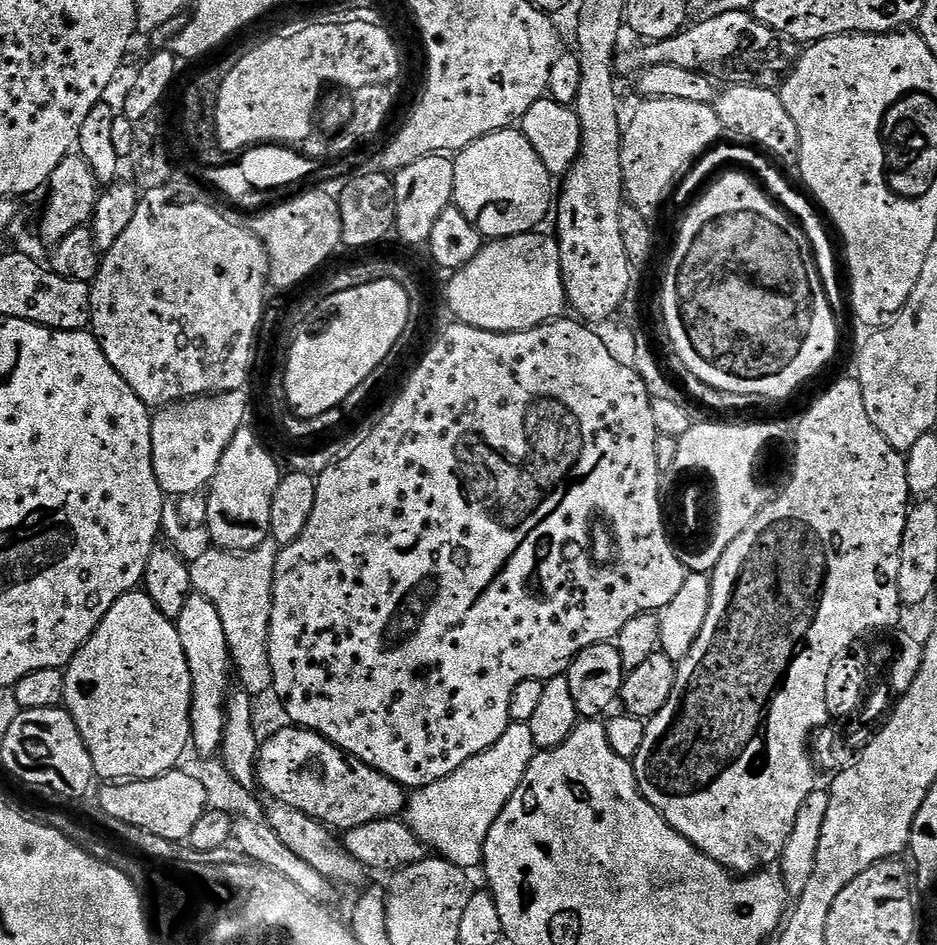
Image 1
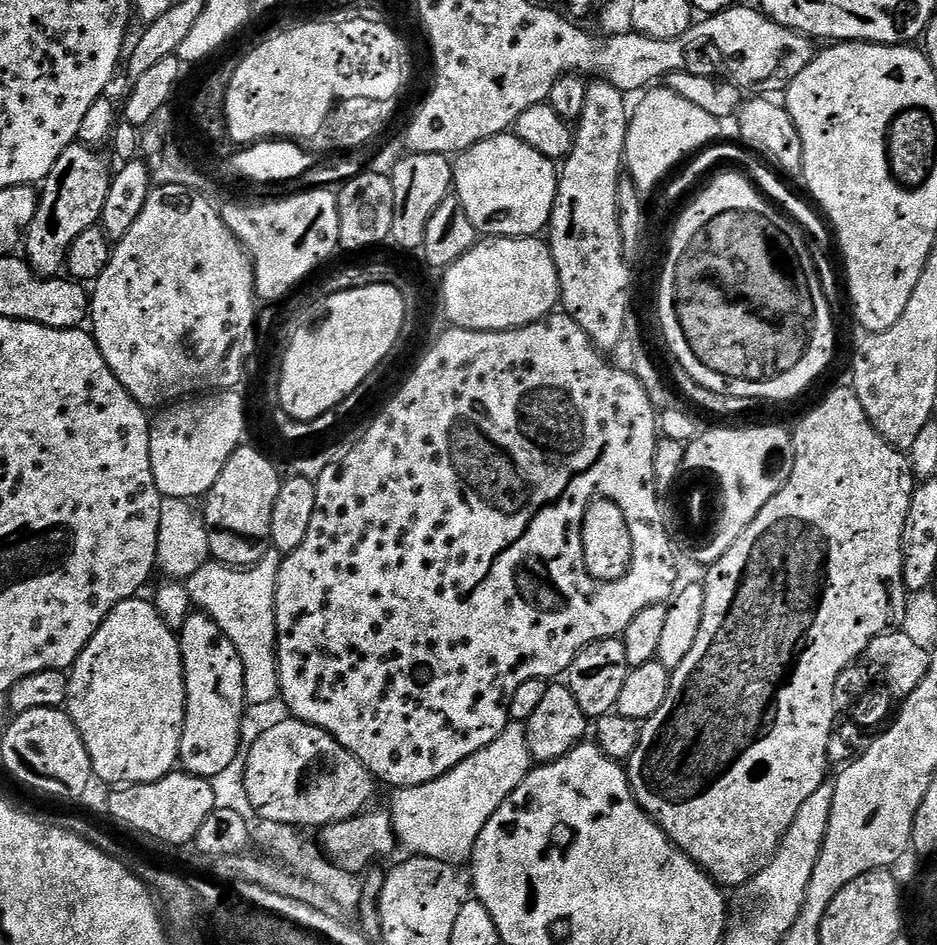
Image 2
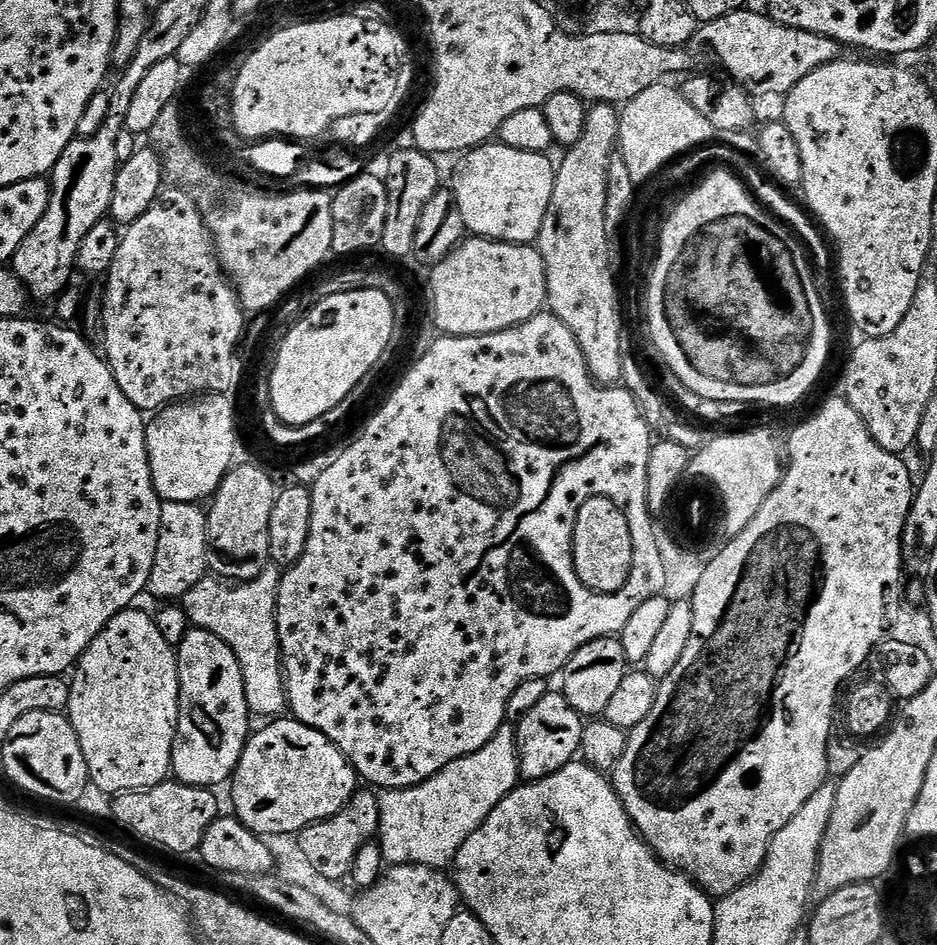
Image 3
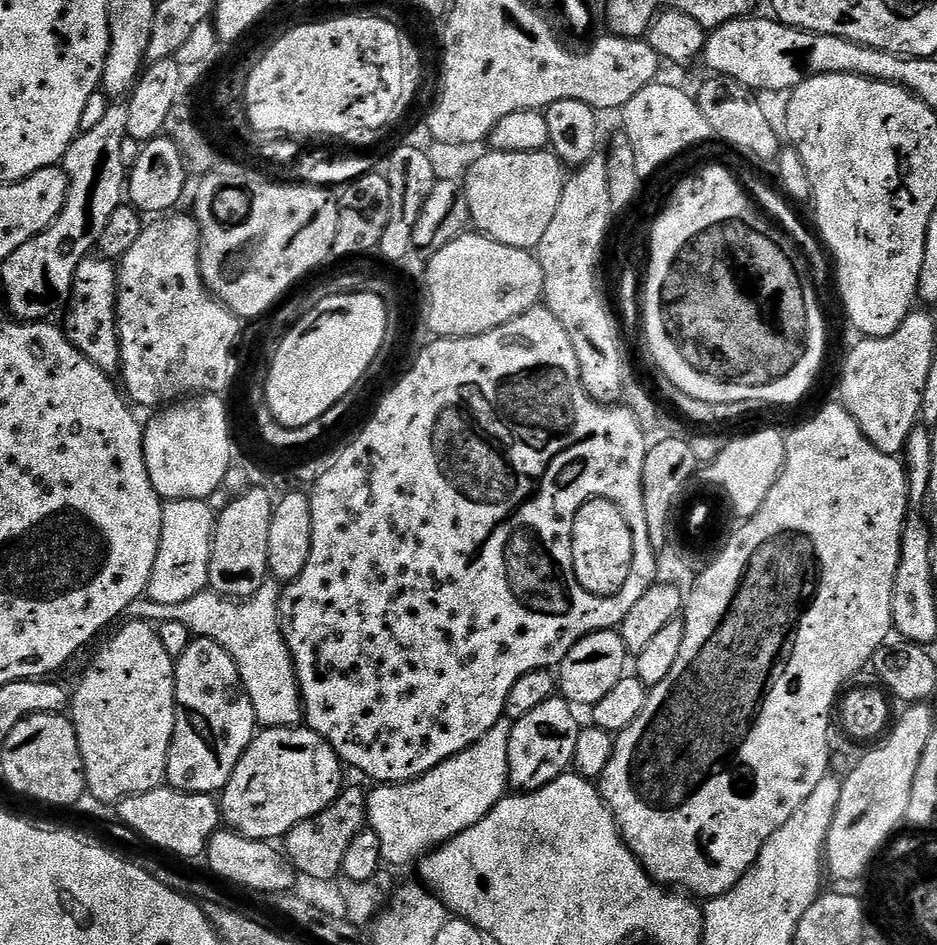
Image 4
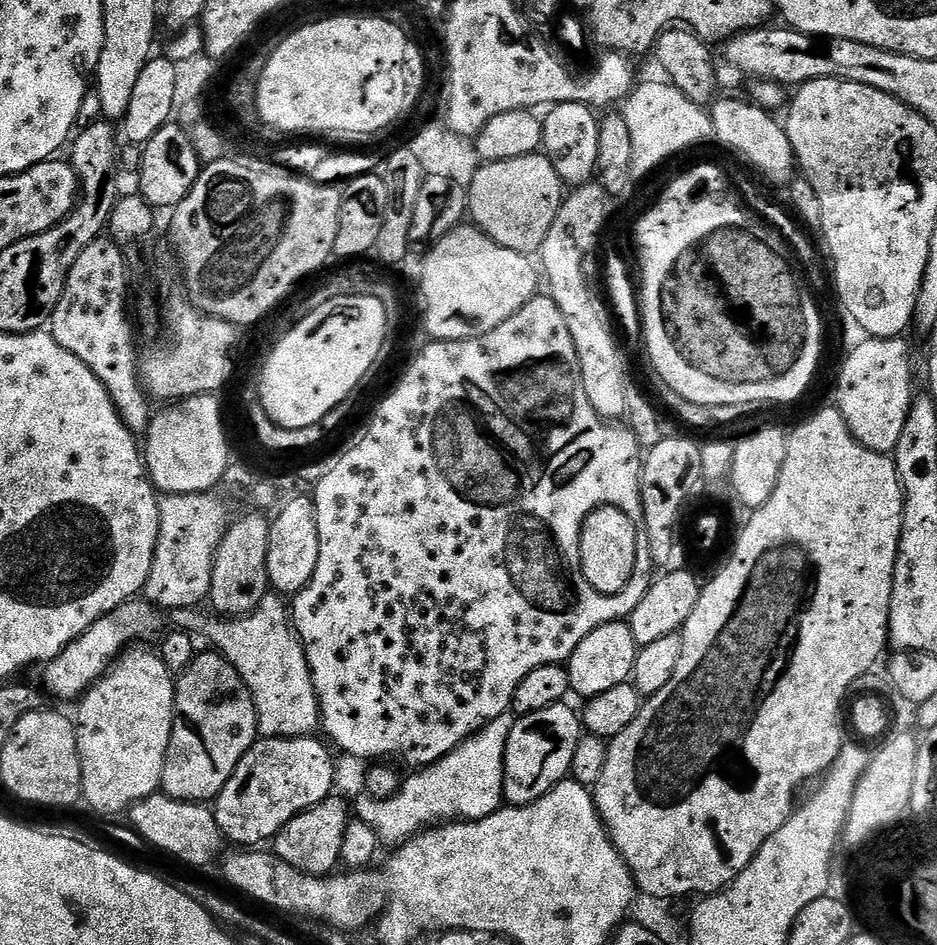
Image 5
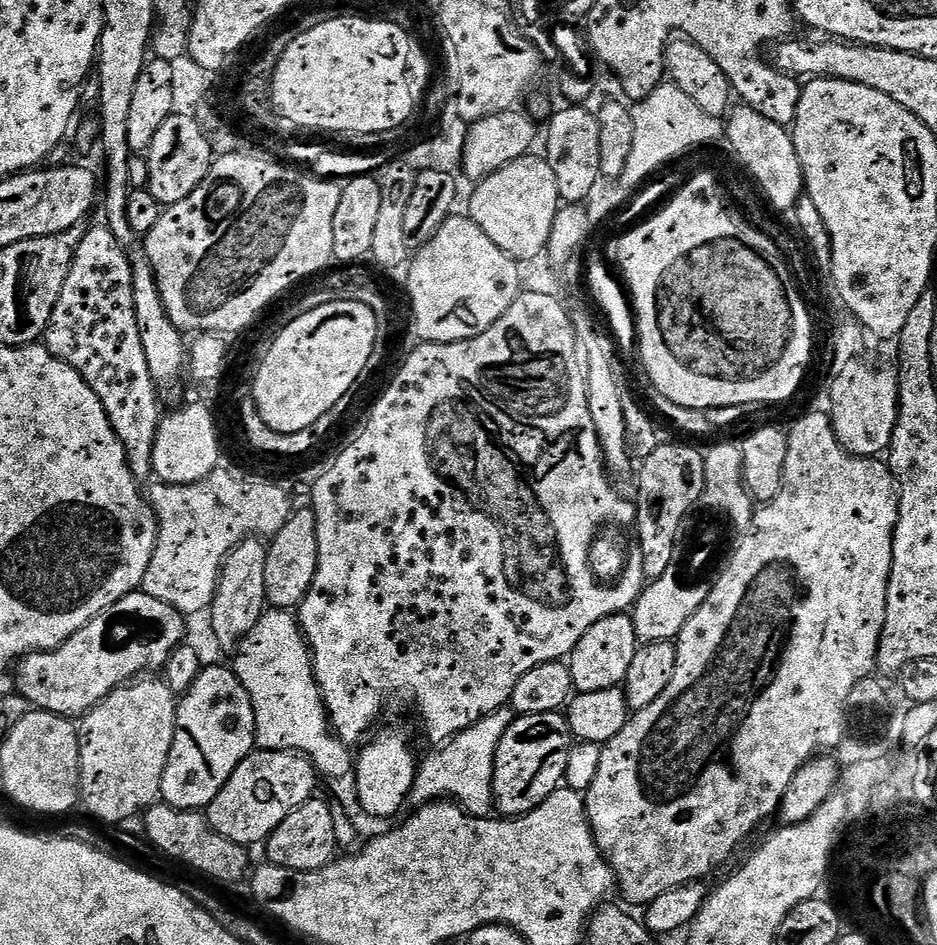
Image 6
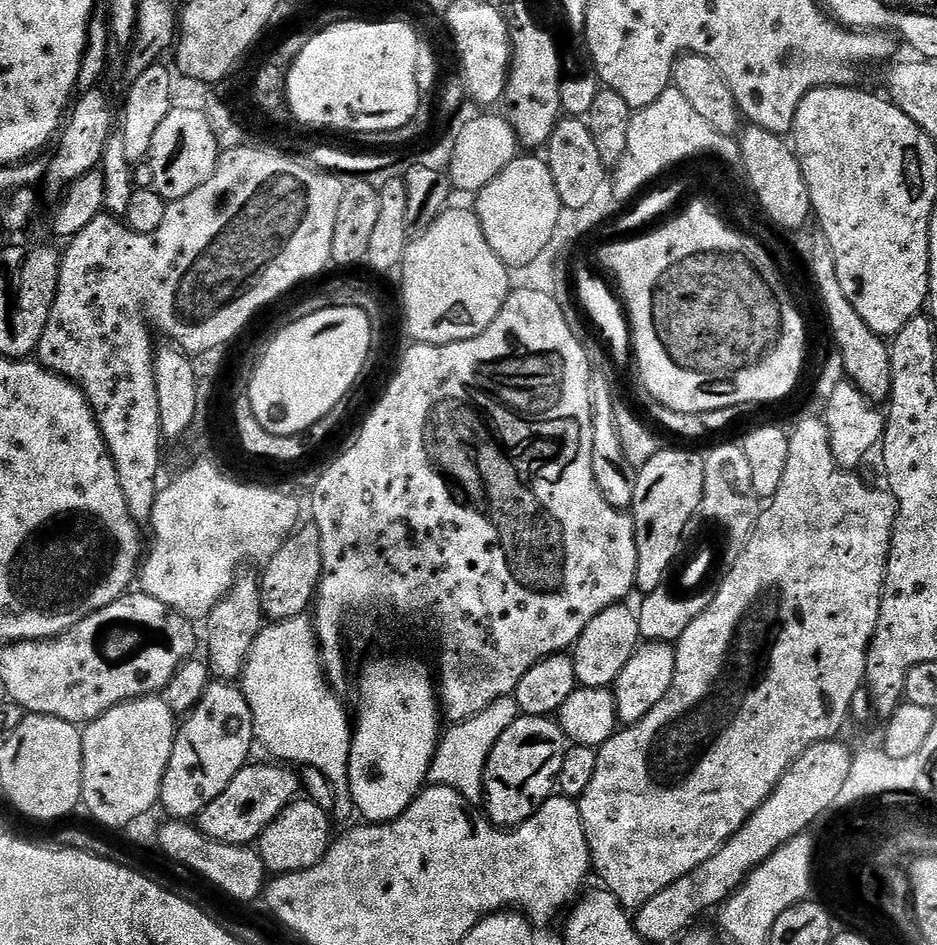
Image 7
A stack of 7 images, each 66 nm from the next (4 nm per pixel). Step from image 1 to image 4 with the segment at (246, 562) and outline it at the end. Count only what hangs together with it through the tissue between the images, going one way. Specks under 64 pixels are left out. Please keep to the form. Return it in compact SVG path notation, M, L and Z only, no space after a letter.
M269 582L258 594L237 600L219 596L211 590L194 594L194 598L186 598L181 604L154 604L141 598L128 607L127 615L134 620L184 623L193 637L205 636L218 642L238 666L238 674L254 706L257 725L261 729L291 728L301 723L302 697L296 681L296 667L280 629L281 591L279 583Z

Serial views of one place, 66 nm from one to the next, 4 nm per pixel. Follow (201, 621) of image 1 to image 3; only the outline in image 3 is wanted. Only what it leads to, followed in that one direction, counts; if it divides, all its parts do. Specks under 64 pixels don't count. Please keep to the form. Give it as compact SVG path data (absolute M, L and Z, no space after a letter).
M189 627L176 648L176 661L180 683L180 721L172 751L172 776L181 784L213 789L216 784L231 781L248 744L250 713L242 666L234 650L230 650L218 634L193 627Z

